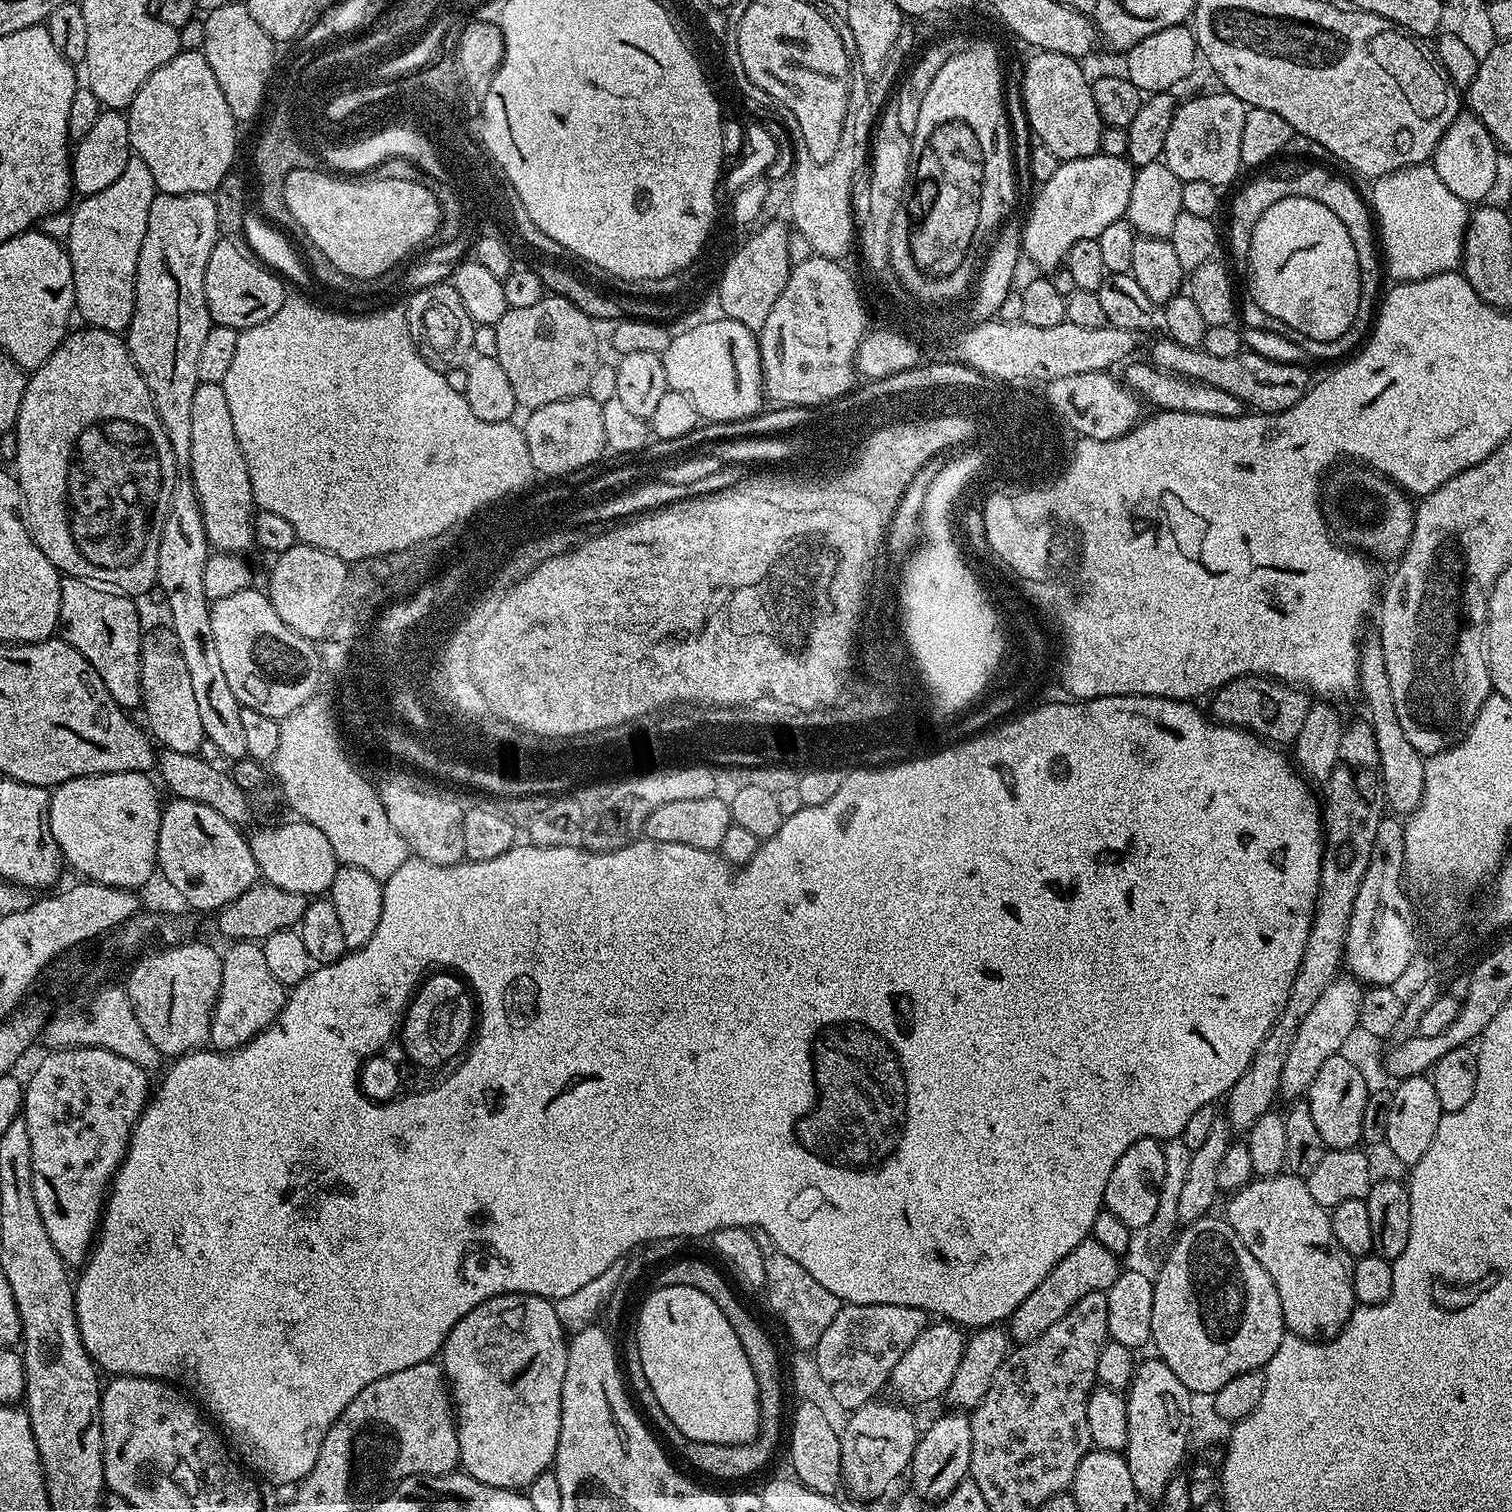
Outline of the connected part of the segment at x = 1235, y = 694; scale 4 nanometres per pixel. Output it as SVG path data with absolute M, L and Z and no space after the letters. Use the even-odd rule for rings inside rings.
M1266 676L1234 678L1217 688L1211 700L1211 715L1219 723L1231 724L1234 728L1247 728L1273 746L1291 745L1295 742L1298 730L1302 730L1302 722L1306 722L1306 714L1313 706L1313 701L1305 689Z

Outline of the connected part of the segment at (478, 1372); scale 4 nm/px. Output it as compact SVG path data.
M507 1292L474 1306L474 1310L470 1310L470 1314L463 1316L454 1326L454 1330L450 1330L442 1349L442 1367L450 1385L450 1395L454 1405L460 1451L459 1467L467 1475L486 1486L524 1490L530 1482L534 1482L534 1478L538 1478L538 1474L547 1472L553 1467L558 1450L558 1434L562 1426L562 1382L566 1378L567 1353L568 1340L564 1328L558 1322L555 1303L541 1296L531 1296L521 1292Z

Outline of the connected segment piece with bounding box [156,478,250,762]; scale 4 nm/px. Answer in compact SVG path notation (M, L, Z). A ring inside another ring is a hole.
M177 479L164 519L162 538L158 542L156 584L164 591L164 600L168 603L168 616L172 619L170 627L178 638L178 650L182 650L182 659L186 661L186 670L190 674L205 741L213 744L228 762L235 762L248 756L246 738L250 735L250 728L242 722L242 706L226 682L218 646L214 642L214 630L210 626L212 609L204 584L209 555L206 526L192 481Z

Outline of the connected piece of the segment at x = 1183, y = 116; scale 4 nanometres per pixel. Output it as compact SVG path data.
M1217 90L1213 96L1196 96L1179 105L1166 134L1162 163L1181 180L1210 182L1223 189L1242 171L1242 126L1248 108L1229 92Z

